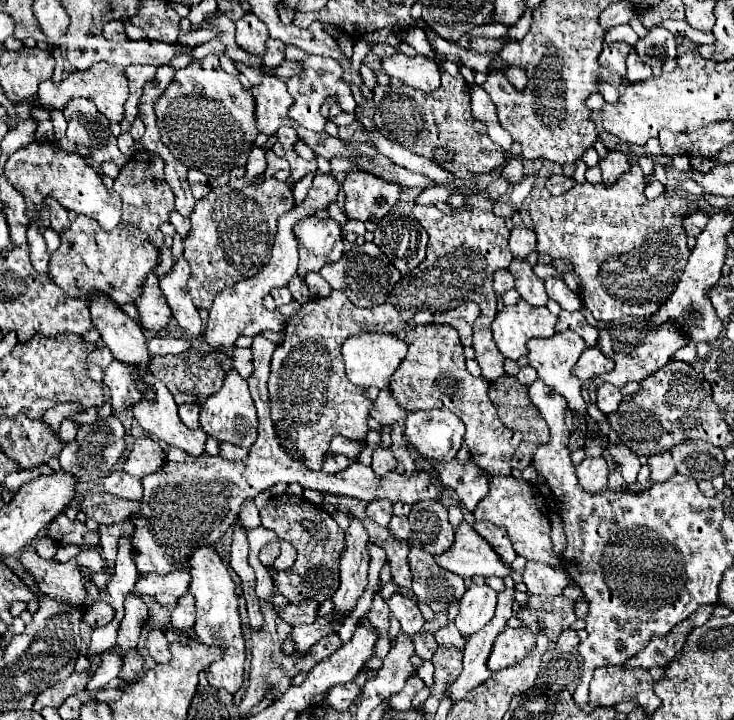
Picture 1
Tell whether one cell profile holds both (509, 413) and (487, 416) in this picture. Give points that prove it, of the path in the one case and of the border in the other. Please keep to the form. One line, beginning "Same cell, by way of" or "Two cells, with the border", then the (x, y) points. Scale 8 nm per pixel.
Two cells, with the border (489, 383), (489, 398), (497, 409), (499, 418), (507, 428), (519, 431), (522, 434), (522, 442), (511, 459), (512, 468)

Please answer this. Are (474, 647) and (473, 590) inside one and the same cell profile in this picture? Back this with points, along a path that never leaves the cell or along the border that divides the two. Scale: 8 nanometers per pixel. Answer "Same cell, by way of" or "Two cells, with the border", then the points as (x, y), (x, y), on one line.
Two cells, with the border (465, 637), (478, 632), (491, 621), (496, 612), (498, 593)

